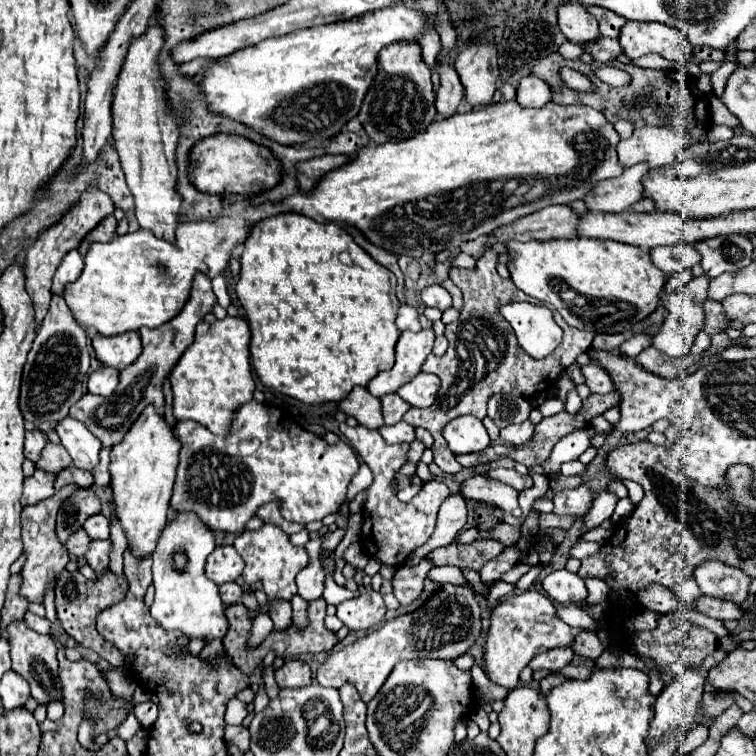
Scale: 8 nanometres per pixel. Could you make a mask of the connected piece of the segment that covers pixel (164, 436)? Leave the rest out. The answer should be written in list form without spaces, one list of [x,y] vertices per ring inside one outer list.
[[[146,407],[124,441],[110,451],[110,487],[116,505],[116,517],[126,533],[128,551],[136,559],[146,559],[152,555],[160,527],[164,527],[168,521],[172,485],[178,467],[178,451],[180,443],[176,443],[172,427],[166,425],[164,417],[156,415],[154,407]]]

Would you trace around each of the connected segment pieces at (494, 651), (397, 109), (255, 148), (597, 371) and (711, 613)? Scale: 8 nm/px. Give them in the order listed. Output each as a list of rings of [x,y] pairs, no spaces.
[[[538,591],[508,595],[490,613],[490,627],[484,643],[482,669],[490,679],[490,683],[514,689],[518,685],[520,671],[530,663],[532,657],[554,647],[570,647],[572,643],[574,643],[572,629],[558,619],[554,603],[546,595]]]
[[[396,41],[386,45],[384,51],[380,51],[378,75],[372,81],[358,113],[358,119],[364,125],[370,141],[402,141],[414,137],[432,123],[436,107],[430,75],[432,71],[422,59],[422,47],[418,41]]]
[[[212,135],[198,141],[188,155],[188,179],[190,183],[208,195],[240,193],[254,195],[266,191],[280,181],[280,163],[262,145],[256,145],[244,137],[236,135]]]
[[[590,363],[586,367],[582,367],[584,377],[586,377],[586,385],[592,393],[610,393],[614,389],[614,383],[608,375],[608,371],[596,363]]]
[[[702,597],[702,599],[698,599],[694,609],[704,613],[704,615],[708,615],[708,617],[720,619],[720,621],[740,619],[742,617],[742,609],[736,603],[726,601],[726,599],[716,599],[716,597]]]

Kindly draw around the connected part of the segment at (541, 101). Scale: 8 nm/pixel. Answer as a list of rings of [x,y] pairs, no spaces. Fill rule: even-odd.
[[[528,75],[520,81],[516,91],[516,101],[524,107],[544,107],[552,99],[550,85],[534,75]]]

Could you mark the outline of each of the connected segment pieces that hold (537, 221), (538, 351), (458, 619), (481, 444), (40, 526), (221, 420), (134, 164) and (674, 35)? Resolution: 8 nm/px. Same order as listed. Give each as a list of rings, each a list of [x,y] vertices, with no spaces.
[[[552,205],[544,207],[544,211],[536,211],[526,215],[524,219],[516,219],[516,223],[500,225],[492,231],[492,237],[500,243],[506,241],[532,241],[532,239],[572,239],[572,219],[574,213],[566,205]]]
[[[508,303],[500,307],[500,313],[512,325],[522,349],[534,359],[544,359],[560,345],[562,329],[554,323],[548,307],[532,303]]]
[[[446,583],[442,589],[428,599],[424,607],[414,613],[400,615],[384,623],[378,631],[368,633],[358,639],[354,645],[344,647],[330,655],[318,669],[316,681],[324,687],[340,689],[344,683],[350,683],[360,693],[360,699],[368,703],[376,691],[384,685],[384,679],[390,675],[392,667],[404,659],[456,659],[464,655],[468,647],[480,637],[480,607],[476,595],[470,587]]]
[[[472,415],[452,419],[444,427],[442,435],[444,435],[450,451],[456,455],[476,453],[476,451],[482,451],[490,445],[490,439],[488,439],[488,433],[486,433],[482,421]]]
[[[68,485],[60,491],[56,491],[52,497],[42,499],[36,505],[28,505],[22,509],[22,547],[24,547],[24,555],[26,555],[26,563],[20,571],[22,575],[22,585],[20,585],[20,595],[30,601],[30,603],[42,603],[44,599],[44,591],[48,585],[54,585],[56,575],[60,571],[66,569],[66,563],[70,561],[68,551],[64,551],[64,545],[58,541],[56,531],[54,531],[54,521],[56,521],[56,513],[60,509],[60,503],[78,487]]]
[[[226,317],[214,323],[198,323],[194,343],[184,351],[170,373],[174,417],[204,425],[216,435],[228,435],[234,409],[252,399],[254,379],[248,355],[250,329],[242,317]]]
[[[150,25],[144,35],[132,39],[122,71],[114,87],[112,119],[114,119],[114,147],[120,157],[126,183],[136,203],[136,219],[140,227],[150,229],[154,235],[172,241],[178,225],[176,211],[180,199],[176,199],[176,165],[174,151],[178,143],[178,119],[168,113],[164,99],[164,81],[158,73],[158,51],[164,45],[164,31],[158,25]]]
[[[628,21],[620,33],[622,53],[630,59],[638,59],[646,53],[658,53],[668,61],[686,63],[692,57],[692,45],[688,37],[664,23],[638,23]]]

